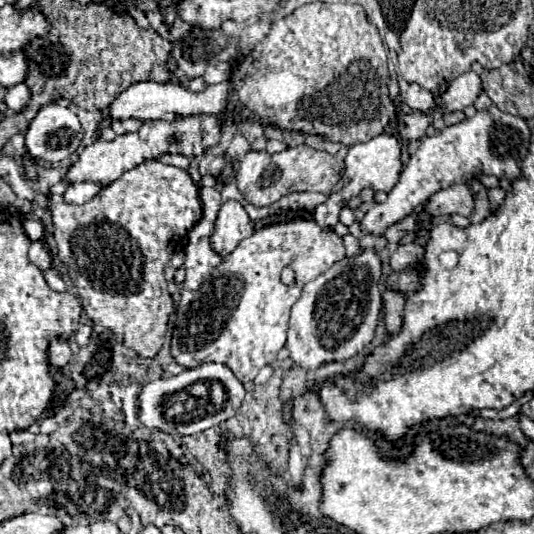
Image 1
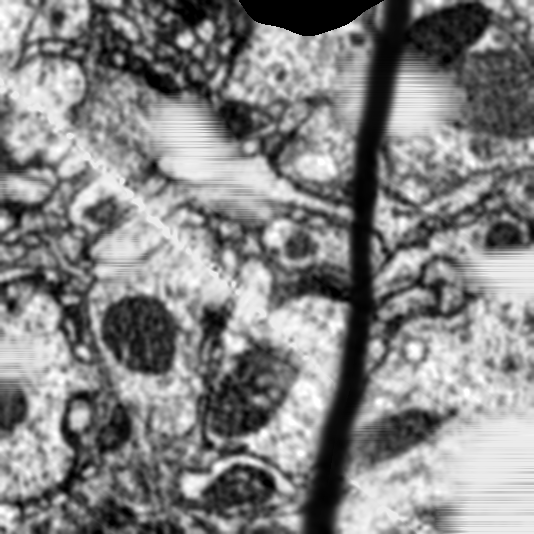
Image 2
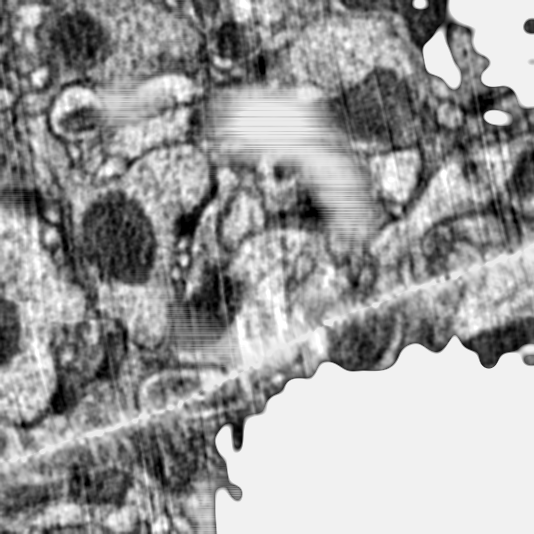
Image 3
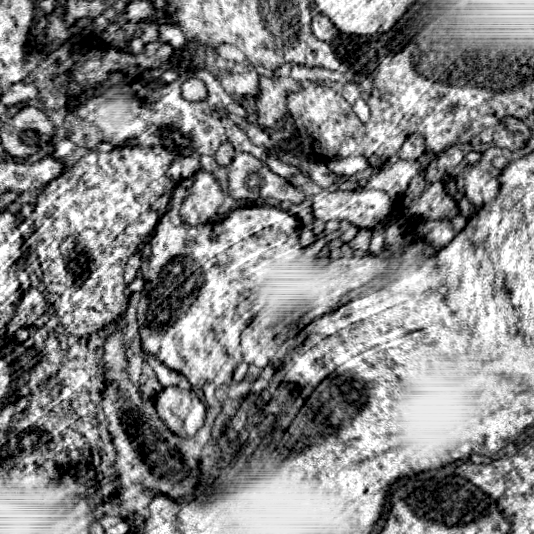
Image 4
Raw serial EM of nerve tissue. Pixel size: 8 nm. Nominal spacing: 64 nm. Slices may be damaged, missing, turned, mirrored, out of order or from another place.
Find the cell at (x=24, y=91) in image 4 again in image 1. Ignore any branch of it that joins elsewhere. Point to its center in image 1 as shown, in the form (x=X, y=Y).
(x=19, y=96)

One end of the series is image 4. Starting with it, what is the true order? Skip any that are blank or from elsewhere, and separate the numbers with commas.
4, 2, 1, 3

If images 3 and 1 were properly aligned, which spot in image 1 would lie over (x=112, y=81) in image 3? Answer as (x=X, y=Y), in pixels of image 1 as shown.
(x=86, y=99)

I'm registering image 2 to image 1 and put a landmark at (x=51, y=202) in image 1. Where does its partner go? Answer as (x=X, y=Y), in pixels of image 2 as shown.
(x=86, y=275)

